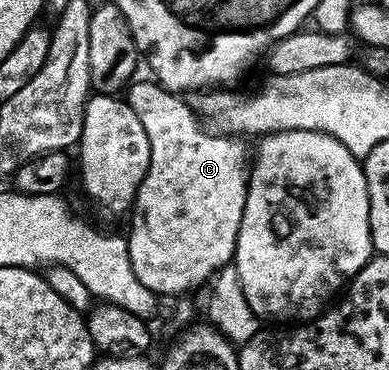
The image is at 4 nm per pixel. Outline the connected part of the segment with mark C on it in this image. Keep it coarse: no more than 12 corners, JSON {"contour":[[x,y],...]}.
{"contour":[[130,82],[151,161],[131,269],[185,297],[230,266],[247,205],[240,138]]}

